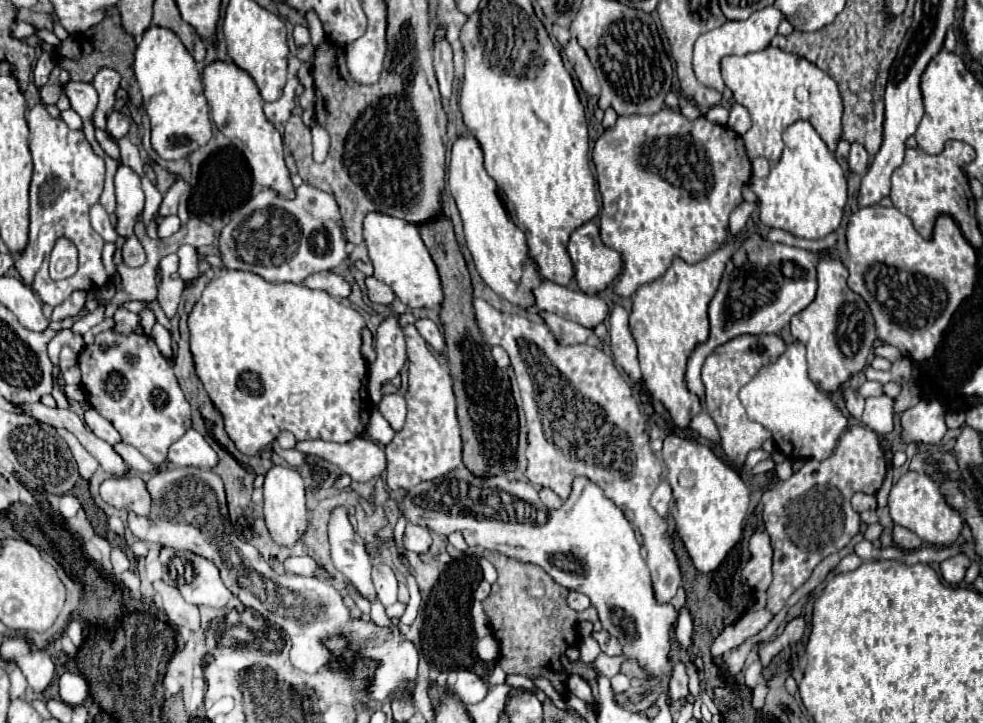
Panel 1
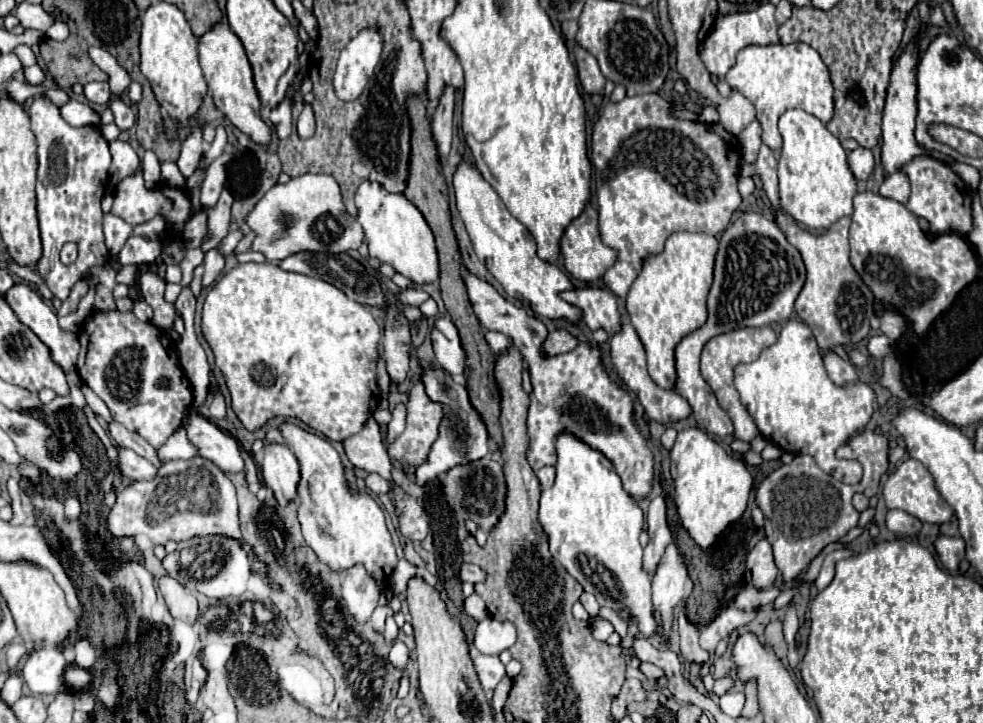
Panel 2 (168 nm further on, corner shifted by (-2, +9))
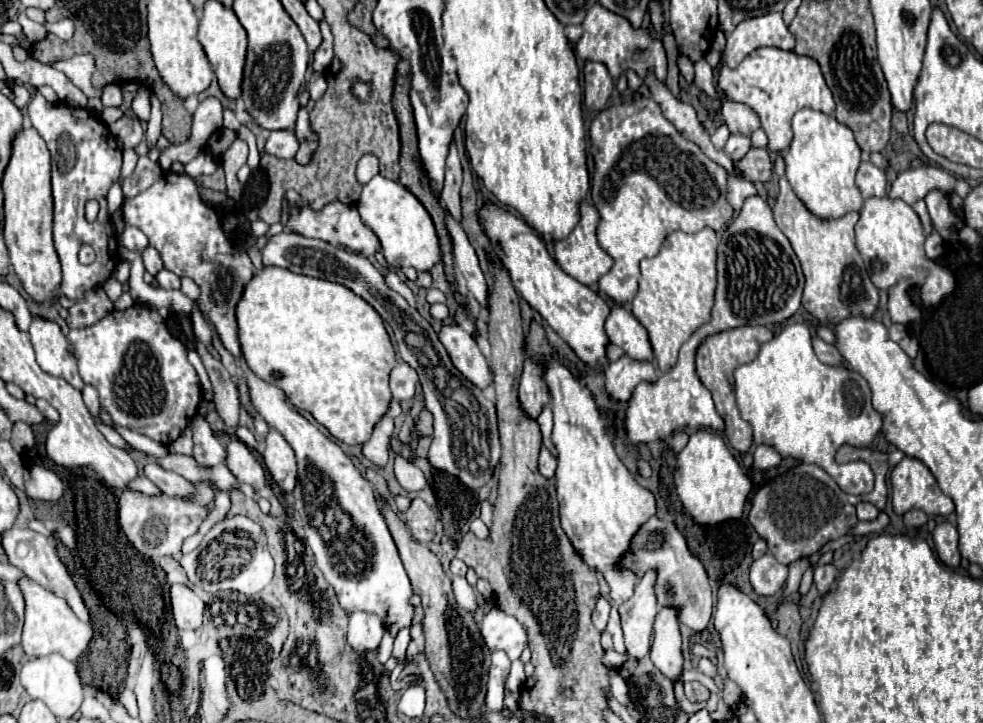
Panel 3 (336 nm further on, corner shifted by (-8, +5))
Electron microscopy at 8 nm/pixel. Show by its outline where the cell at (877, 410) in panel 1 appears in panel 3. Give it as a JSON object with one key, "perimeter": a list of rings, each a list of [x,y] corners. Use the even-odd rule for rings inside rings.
{"perimeter":[[[788,324],[770,342],[760,346],[758,358],[750,364],[742,364],[734,370],[736,404],[746,422],[754,430],[756,444],[770,444],[782,458],[794,458],[820,466],[836,484],[848,494],[866,494],[874,488],[874,473],[867,463],[838,464],[834,460],[836,450],[842,444],[868,446],[882,428],[882,416],[870,404],[868,382],[854,370],[832,368],[822,364],[812,348],[812,336],[806,324]]]}

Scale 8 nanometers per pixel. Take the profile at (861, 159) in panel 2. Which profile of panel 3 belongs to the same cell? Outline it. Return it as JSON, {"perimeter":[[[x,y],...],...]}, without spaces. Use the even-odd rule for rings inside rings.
{"perimeter":[[[862,162],[856,174],[856,186],[860,188],[864,198],[886,196],[886,174],[872,162]]]}

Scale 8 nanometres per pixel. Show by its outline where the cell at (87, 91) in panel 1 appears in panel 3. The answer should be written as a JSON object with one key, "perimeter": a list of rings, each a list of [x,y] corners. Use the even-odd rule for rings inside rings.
{"perimeter":[[[108,84],[102,88],[102,96],[100,96],[104,106],[120,106],[122,104],[122,90],[118,84]]]}

